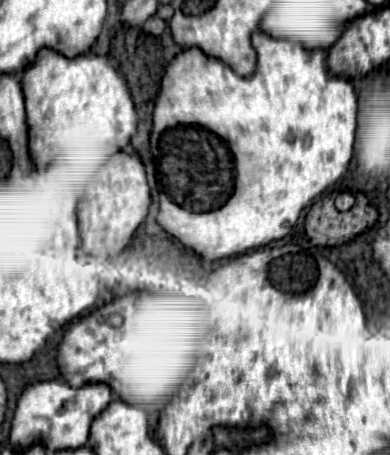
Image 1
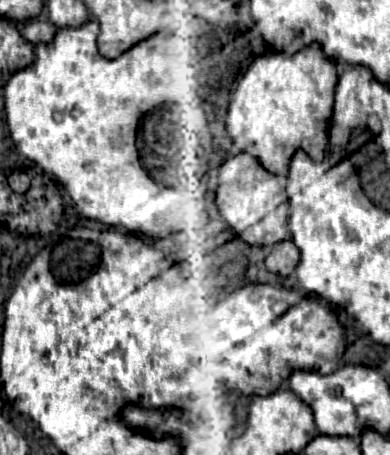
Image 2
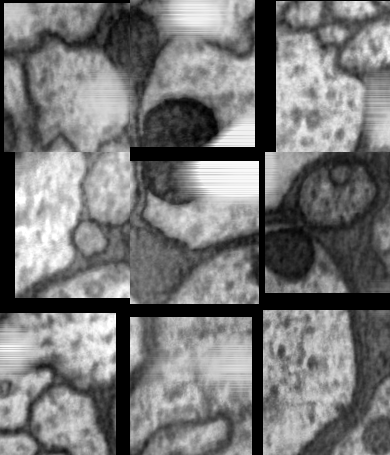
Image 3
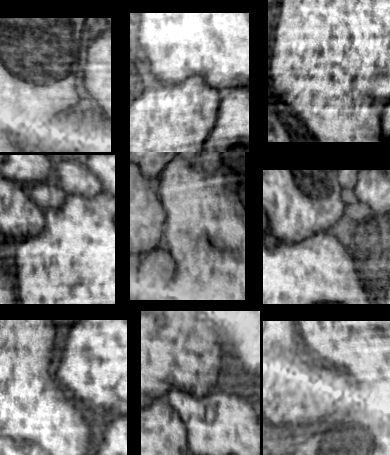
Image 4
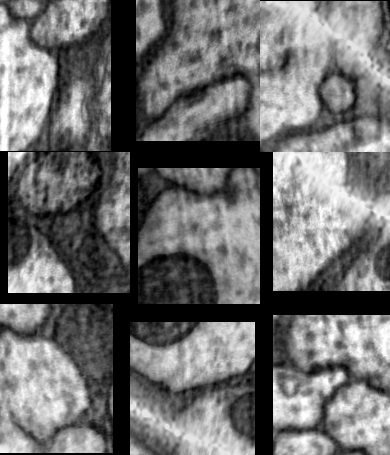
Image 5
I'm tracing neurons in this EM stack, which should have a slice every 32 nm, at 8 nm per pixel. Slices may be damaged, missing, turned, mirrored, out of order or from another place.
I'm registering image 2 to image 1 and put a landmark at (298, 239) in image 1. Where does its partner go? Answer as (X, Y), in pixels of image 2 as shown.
(71, 222)

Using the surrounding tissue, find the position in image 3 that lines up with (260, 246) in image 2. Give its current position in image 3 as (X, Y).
(111, 227)

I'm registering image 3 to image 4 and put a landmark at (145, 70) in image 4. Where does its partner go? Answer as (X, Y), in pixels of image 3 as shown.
(103, 31)

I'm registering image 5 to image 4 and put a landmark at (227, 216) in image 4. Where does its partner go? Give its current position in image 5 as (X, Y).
(264, 38)

